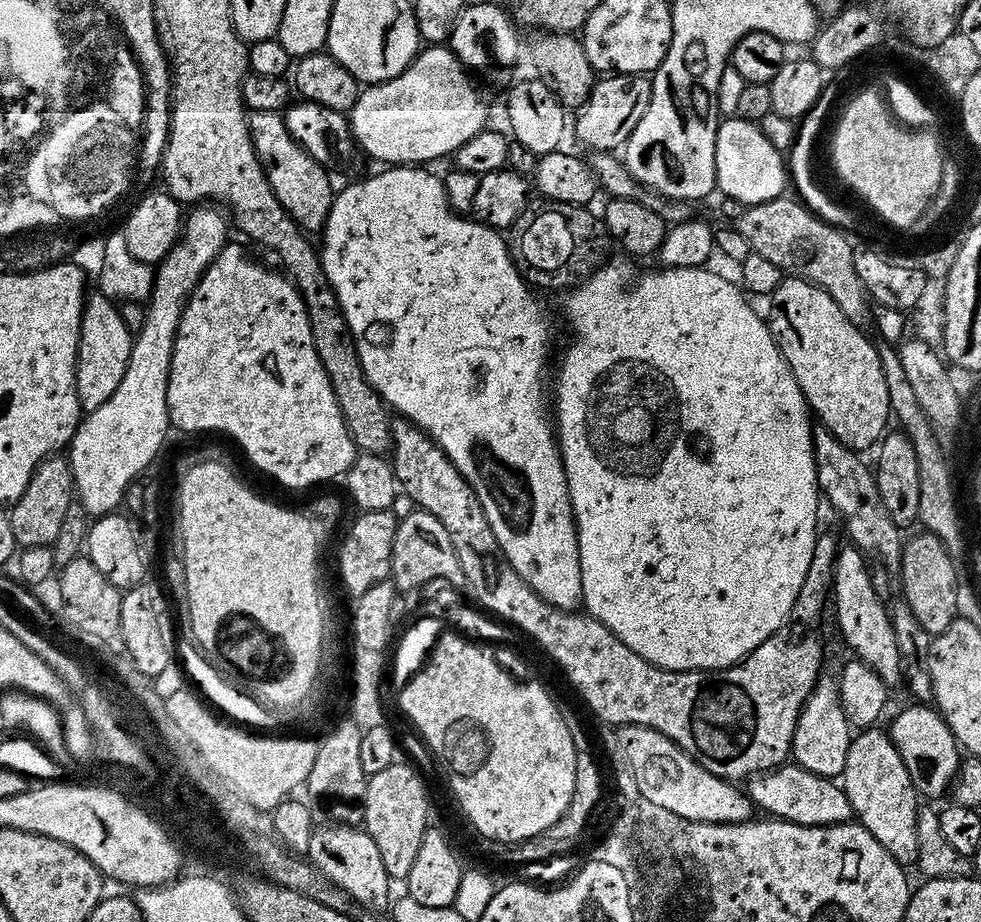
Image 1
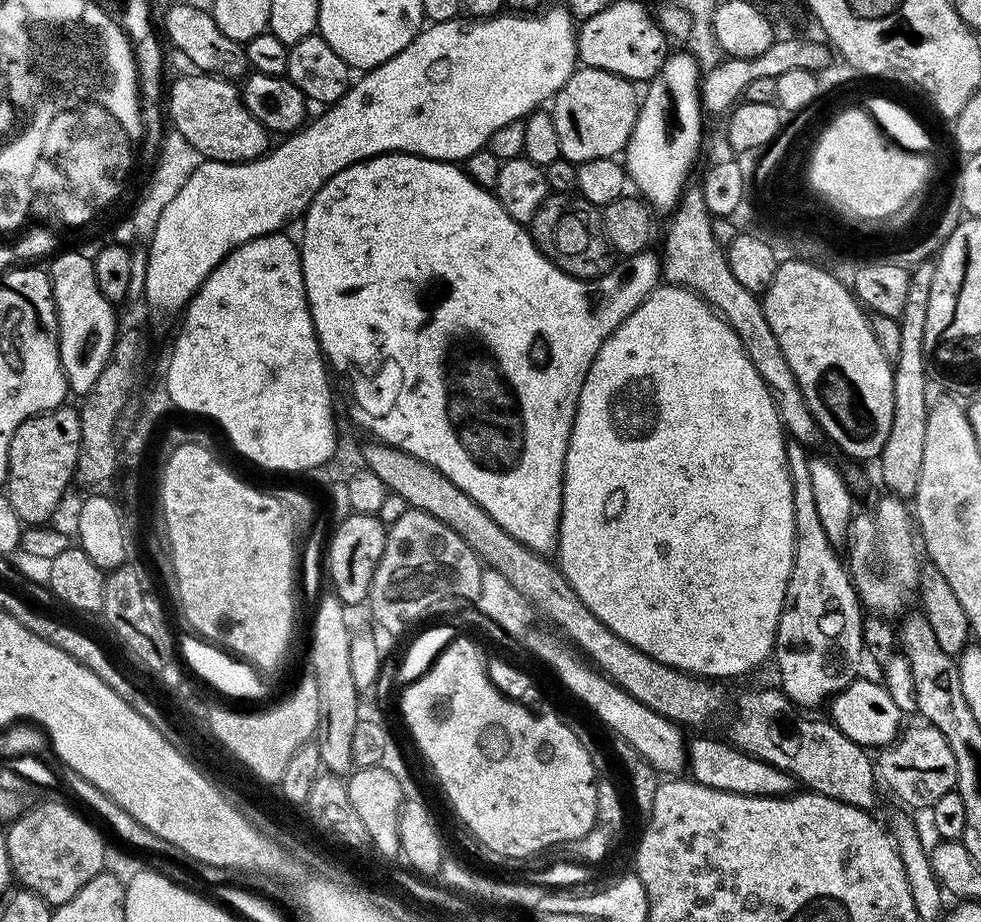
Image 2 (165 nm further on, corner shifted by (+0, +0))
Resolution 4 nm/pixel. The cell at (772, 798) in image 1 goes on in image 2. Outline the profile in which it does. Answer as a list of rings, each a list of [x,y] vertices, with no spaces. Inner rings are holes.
[[[696,738],[687,743],[687,769],[689,775],[700,785],[751,796],[787,796],[793,791],[794,781],[790,774],[786,774],[760,759],[754,759],[731,743],[721,740]]]

